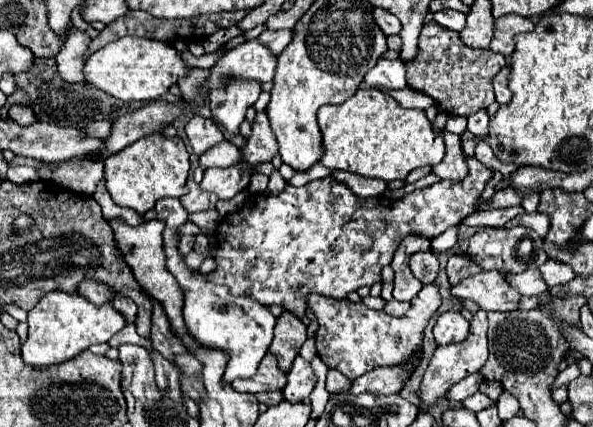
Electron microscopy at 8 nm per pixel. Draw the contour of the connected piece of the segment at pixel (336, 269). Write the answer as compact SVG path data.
M475 157L469 159L469 173L463 181L439 181L431 187L417 189L403 195L401 199L387 197L359 197L345 183L335 177L315 179L303 187L287 185L279 195L251 195L243 207L227 215L215 233L217 239L217 269L207 275L211 283L229 287L233 295L251 297L263 305L283 305L299 319L305 315L305 297L315 291L329 295L333 299L345 299L347 293L357 291L361 285L373 285L381 281L381 267L393 261L393 253L407 235L421 235L433 239L445 229L459 225L467 215L477 207L485 185L493 177L493 171L487 169Z

